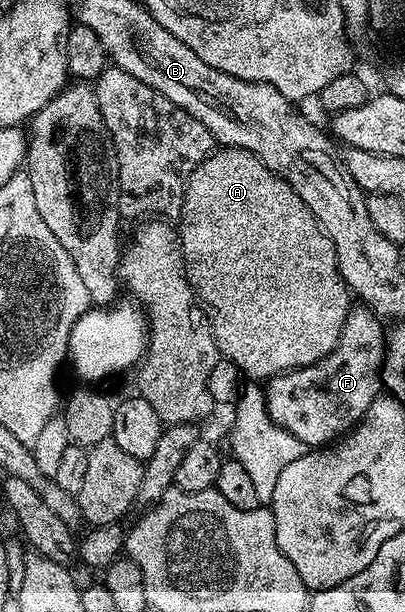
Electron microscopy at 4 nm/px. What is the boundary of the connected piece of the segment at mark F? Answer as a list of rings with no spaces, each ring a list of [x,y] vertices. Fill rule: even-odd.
[[[366,306],[352,307],[347,316],[345,326],[341,330],[341,338],[337,346],[325,358],[313,362],[304,368],[294,368],[291,372],[283,372],[280,376],[272,376],[265,384],[267,409],[277,422],[293,438],[301,438],[308,446],[327,446],[347,435],[363,416],[371,409],[371,404],[381,392],[381,369],[383,367],[383,349],[385,347],[384,321]]]

